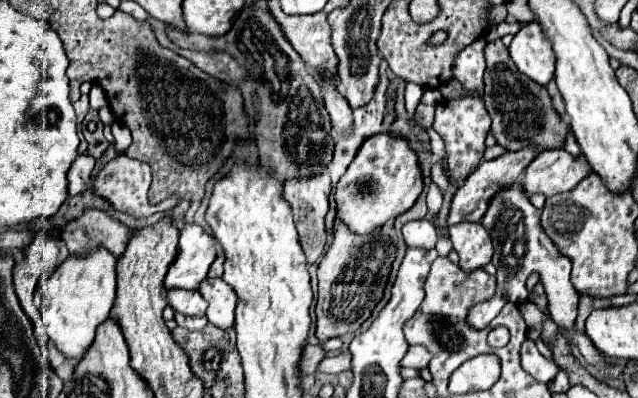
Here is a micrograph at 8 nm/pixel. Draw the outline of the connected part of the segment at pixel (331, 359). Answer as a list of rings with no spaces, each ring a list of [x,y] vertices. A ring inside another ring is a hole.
[[[341,351],[339,355],[325,357],[325,361],[321,361],[317,371],[321,371],[321,373],[341,373],[341,371],[349,369],[349,363],[351,363],[351,353]]]

